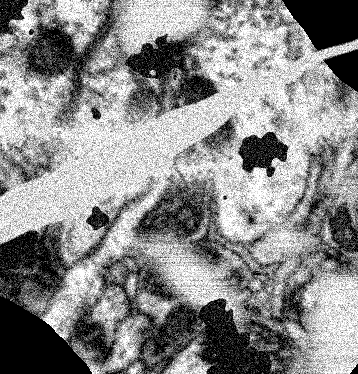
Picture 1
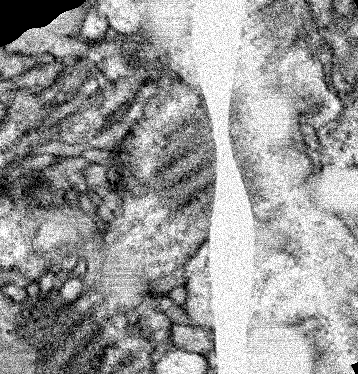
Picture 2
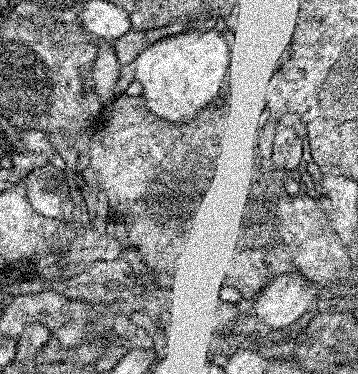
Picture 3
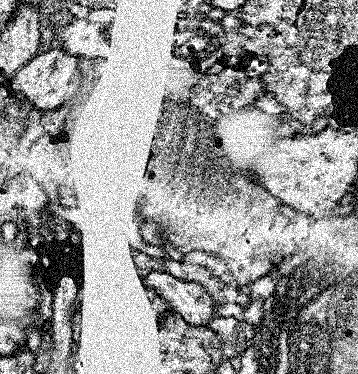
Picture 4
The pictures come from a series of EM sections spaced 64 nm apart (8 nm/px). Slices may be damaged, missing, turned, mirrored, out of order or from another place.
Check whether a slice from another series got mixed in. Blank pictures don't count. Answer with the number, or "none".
1

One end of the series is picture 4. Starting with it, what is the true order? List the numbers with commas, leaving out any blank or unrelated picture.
4, 2, 3

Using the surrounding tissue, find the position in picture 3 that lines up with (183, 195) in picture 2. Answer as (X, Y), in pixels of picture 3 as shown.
(164, 180)

